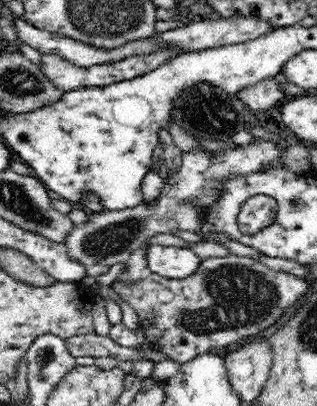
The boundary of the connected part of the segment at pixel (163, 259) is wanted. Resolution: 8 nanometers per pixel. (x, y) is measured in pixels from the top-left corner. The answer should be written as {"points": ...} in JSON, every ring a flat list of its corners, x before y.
{"points":[[151,244,146,249,148,273,171,279,188,278,196,273,201,260,189,248]]}

